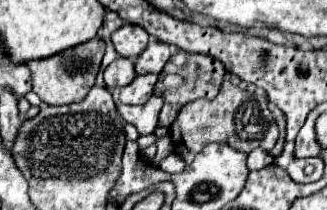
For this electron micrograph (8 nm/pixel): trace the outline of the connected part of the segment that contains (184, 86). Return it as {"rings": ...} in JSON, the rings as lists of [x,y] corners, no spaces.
{"rings":[[[182,50],[172,54],[168,64],[160,72],[158,82],[154,84],[154,94],[164,98],[164,106],[162,106],[162,112],[160,112],[160,118],[158,118],[158,126],[168,128],[176,120],[182,106],[186,106],[188,102],[194,102],[198,98],[214,98],[220,92],[224,74],[226,74],[224,64],[220,60],[214,60],[212,56],[192,54],[192,52],[182,52]]]}

